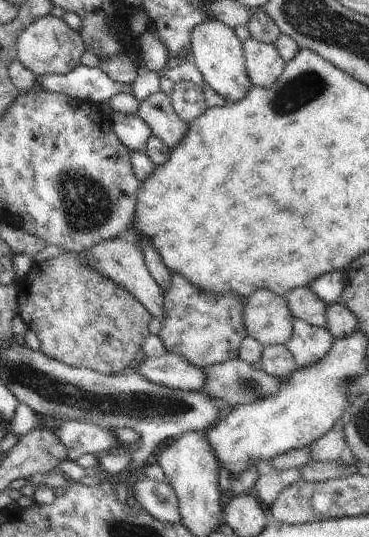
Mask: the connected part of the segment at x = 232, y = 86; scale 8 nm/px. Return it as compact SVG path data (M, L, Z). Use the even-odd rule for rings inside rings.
M205 20L197 28L193 28L191 44L191 60L203 74L204 83L225 98L227 104L243 100L252 88L252 84L245 70L243 42L237 37L235 30L219 20Z

